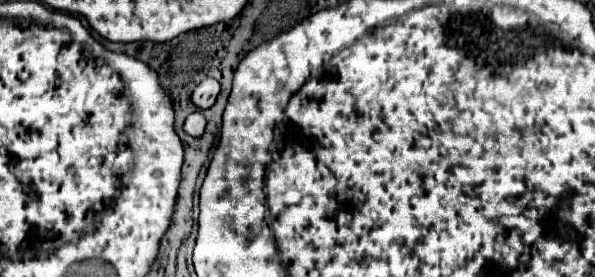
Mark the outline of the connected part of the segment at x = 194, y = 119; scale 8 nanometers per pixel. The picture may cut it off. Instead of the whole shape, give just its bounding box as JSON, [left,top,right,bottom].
[185,111,205,137]

